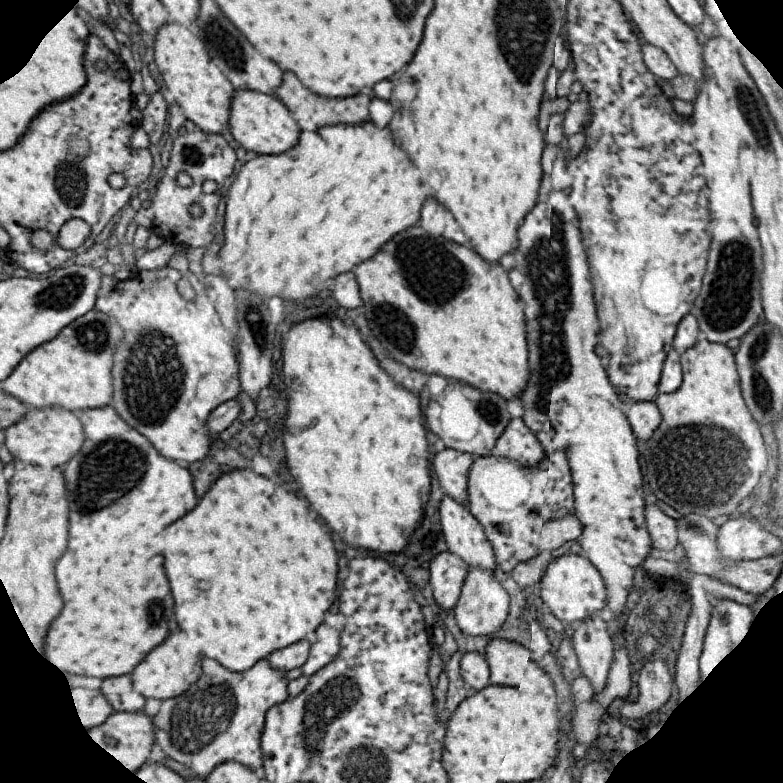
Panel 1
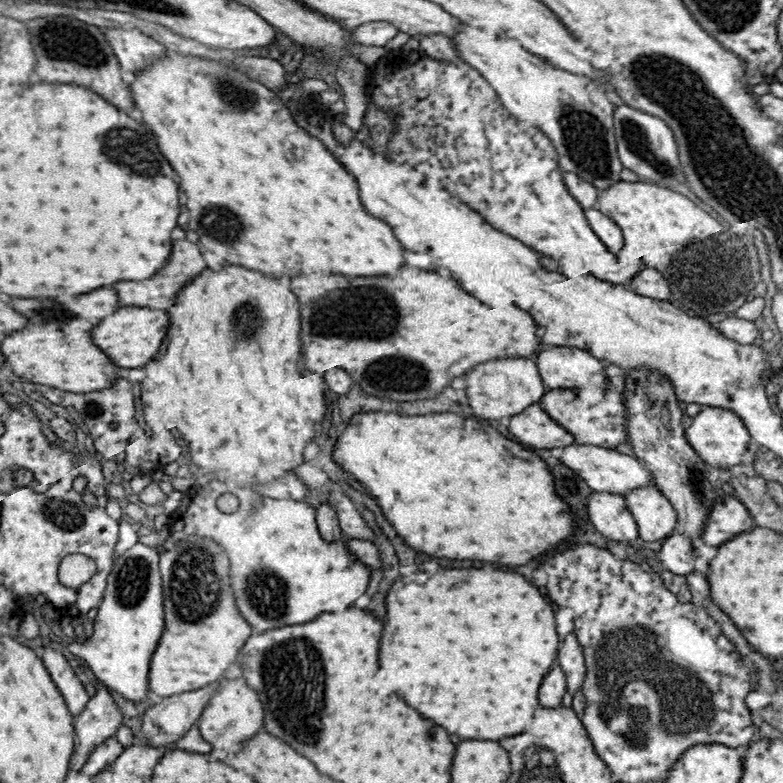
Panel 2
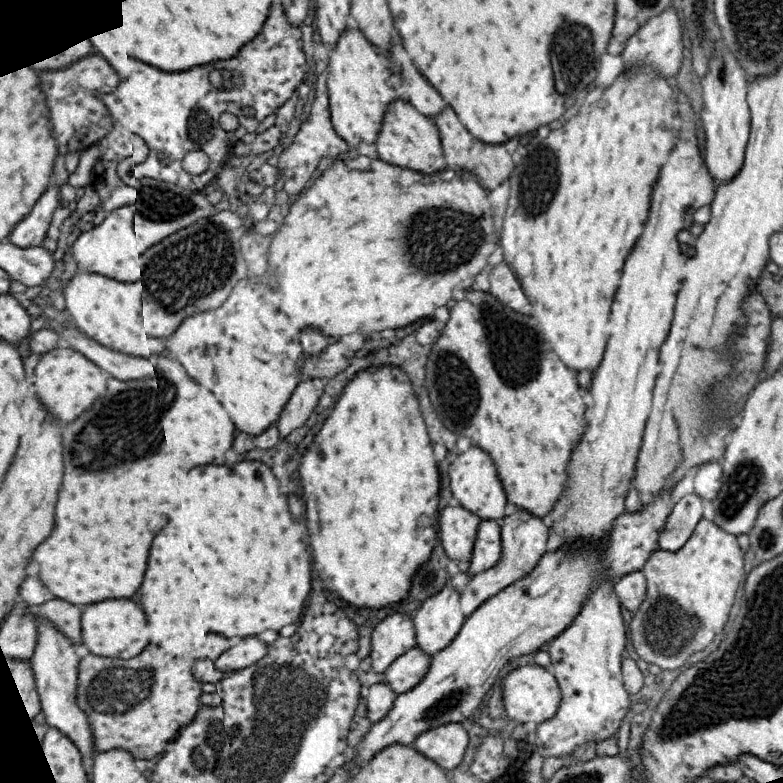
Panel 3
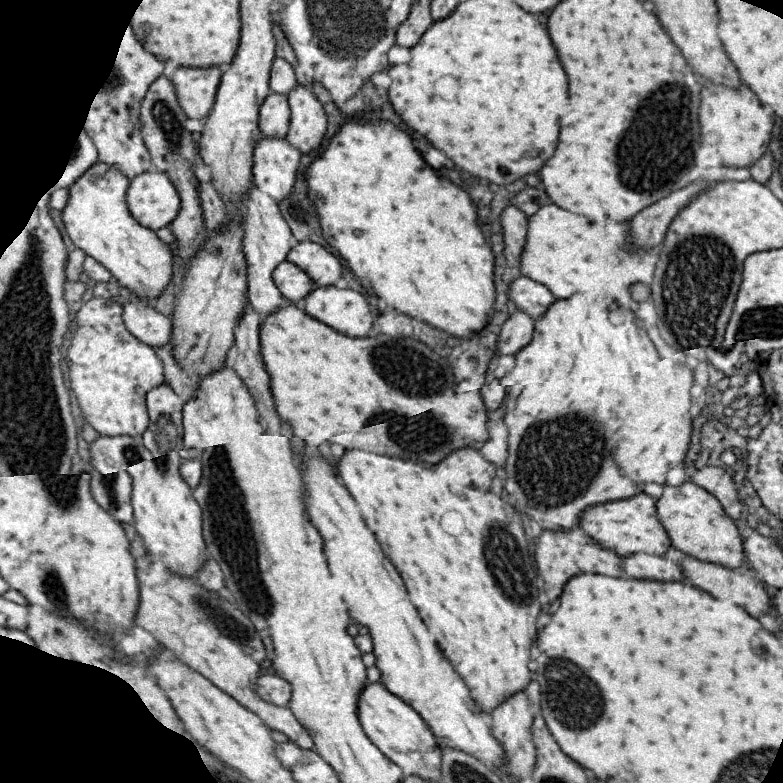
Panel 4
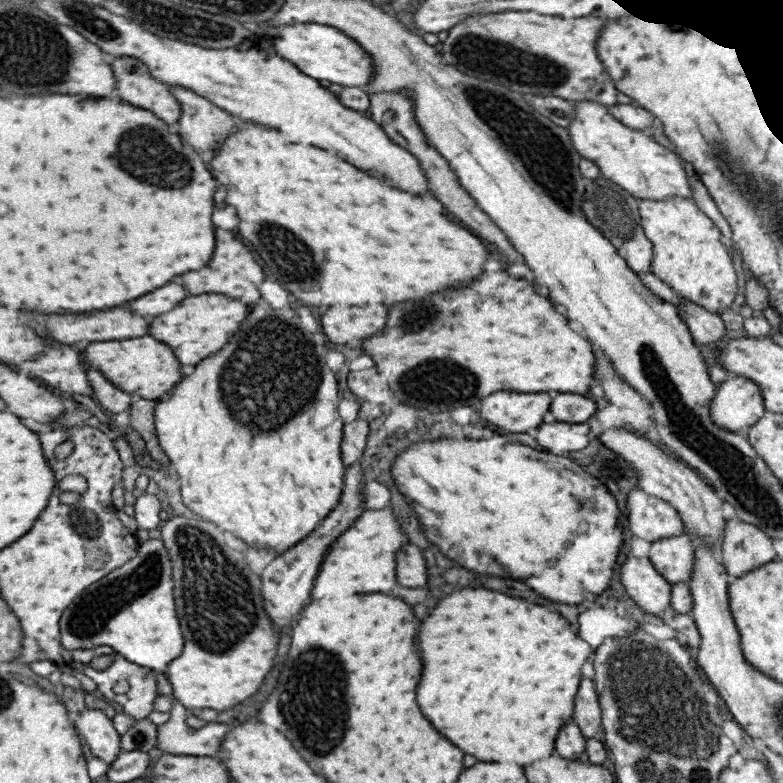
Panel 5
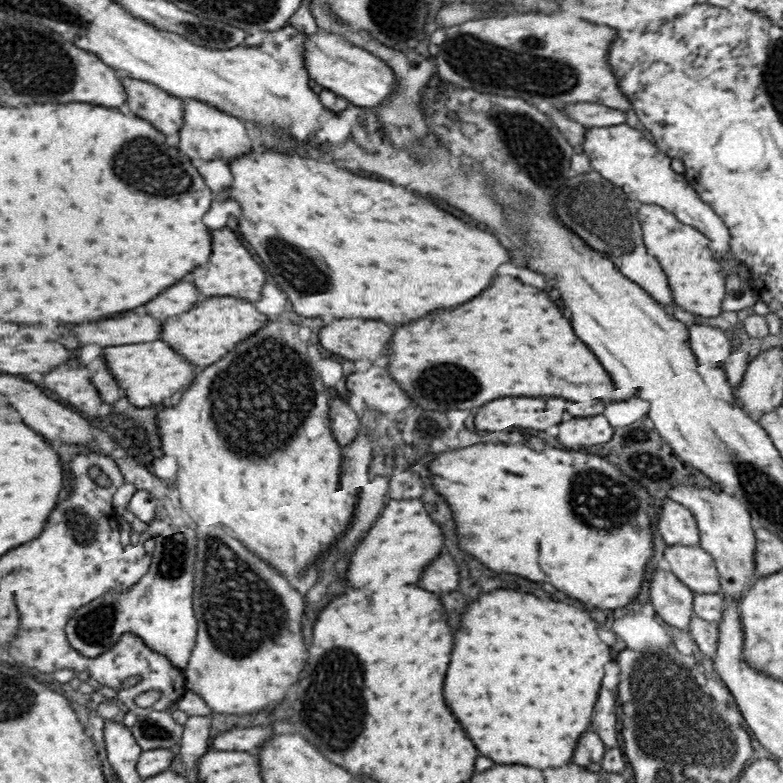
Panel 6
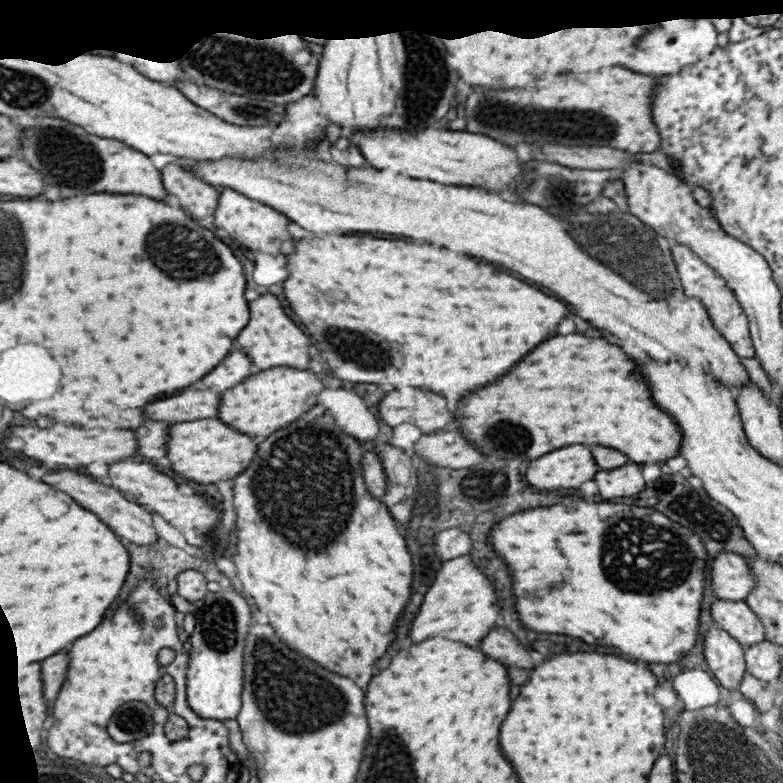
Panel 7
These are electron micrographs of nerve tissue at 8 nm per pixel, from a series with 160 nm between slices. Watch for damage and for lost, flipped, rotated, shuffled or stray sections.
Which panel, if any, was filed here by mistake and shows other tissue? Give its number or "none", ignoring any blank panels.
none

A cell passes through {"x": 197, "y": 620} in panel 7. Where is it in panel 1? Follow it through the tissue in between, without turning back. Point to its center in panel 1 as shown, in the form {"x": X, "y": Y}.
{"x": 22, "y": 314}

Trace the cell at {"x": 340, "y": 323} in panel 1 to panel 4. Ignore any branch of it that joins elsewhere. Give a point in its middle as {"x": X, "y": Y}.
{"x": 413, "y": 236}

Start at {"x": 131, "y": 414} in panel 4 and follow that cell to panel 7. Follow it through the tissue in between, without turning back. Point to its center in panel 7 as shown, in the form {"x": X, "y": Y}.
{"x": 699, "y": 282}

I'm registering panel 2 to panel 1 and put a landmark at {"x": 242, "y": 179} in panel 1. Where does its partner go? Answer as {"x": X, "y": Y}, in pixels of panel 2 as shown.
{"x": 145, "y": 389}

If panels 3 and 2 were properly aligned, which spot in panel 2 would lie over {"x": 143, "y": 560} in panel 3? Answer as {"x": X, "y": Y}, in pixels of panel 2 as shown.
{"x": 433, "y": 726}

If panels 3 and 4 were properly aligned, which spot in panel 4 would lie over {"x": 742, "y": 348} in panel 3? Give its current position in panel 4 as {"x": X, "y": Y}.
{"x": 256, "y": 591}

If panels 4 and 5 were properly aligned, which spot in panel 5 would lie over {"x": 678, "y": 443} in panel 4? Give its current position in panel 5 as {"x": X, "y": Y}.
{"x": 169, "y": 425}

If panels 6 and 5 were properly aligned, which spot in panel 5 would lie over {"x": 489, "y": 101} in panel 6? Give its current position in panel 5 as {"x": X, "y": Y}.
{"x": 499, "y": 98}

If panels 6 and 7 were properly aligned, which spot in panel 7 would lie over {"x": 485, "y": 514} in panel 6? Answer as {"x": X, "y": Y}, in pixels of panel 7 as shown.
{"x": 516, "y": 574}

